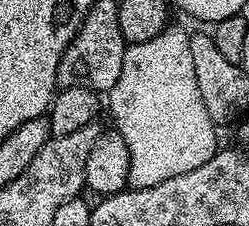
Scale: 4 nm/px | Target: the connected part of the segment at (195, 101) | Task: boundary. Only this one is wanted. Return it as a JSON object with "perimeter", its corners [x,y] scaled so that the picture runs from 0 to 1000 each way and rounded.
{"perimeter":[[[679,115],[602,168],[602,186],[510,199],[490,257],[490,327],[474,327],[474,363],[458,363],[458,381],[426,412],[426,478],[450,491],[462,580],[482,584],[490,611],[506,611],[506,646],[522,646],[514,805],[534,832],[598,832],[635,805],[667,805],[667,788],[699,788],[699,770],[795,752],[795,735],[843,717],[851,686],[876,668],[876,562],[847,531],[807,403],[795,398],[763,177],[759,128]]]}

